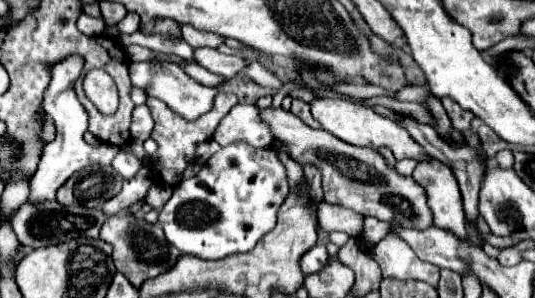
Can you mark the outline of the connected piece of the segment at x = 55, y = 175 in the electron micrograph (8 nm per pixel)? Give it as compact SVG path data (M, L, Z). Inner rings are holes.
M66 56L66 60L60 60L58 64L50 66L50 84L48 90L44 92L44 102L42 108L44 112L54 120L56 126L56 138L54 142L46 144L42 150L42 158L38 162L38 168L32 176L32 192L30 192L30 200L32 202L42 202L42 200L54 200L56 190L76 172L82 170L88 164L110 164L112 158L116 156L118 148L108 148L102 150L102 146L90 146L84 142L84 132L88 132L88 112L86 108L80 104L76 92L74 92L74 84L80 78L80 72L84 68L84 60L82 56Z

